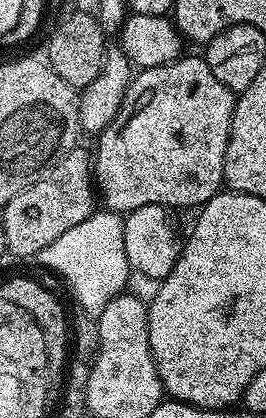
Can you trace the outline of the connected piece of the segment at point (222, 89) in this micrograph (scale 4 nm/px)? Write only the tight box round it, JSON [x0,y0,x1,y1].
[92,55,235,214]

